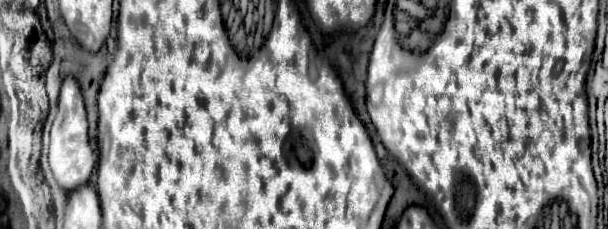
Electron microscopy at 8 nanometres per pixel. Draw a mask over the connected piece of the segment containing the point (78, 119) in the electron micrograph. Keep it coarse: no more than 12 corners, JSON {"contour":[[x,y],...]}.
{"contour":[[65,77],[51,127],[55,181],[85,185],[97,155],[89,145],[83,95]]}

